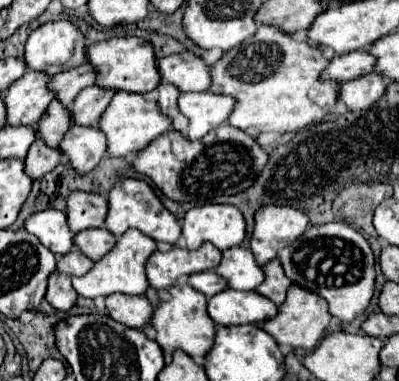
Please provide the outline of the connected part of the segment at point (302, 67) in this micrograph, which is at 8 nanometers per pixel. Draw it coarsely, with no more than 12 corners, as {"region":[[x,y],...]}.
{"region":[[278,26],[212,66],[238,98],[228,120],[276,132],[274,146],[322,122],[340,82],[330,60]]}

